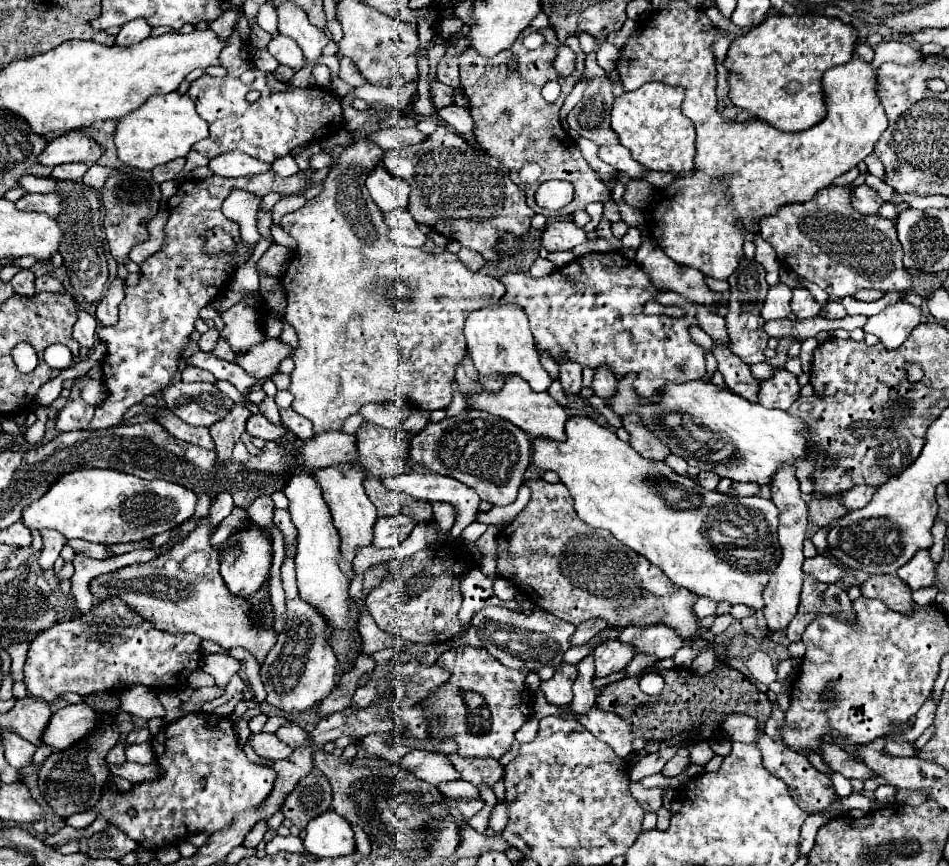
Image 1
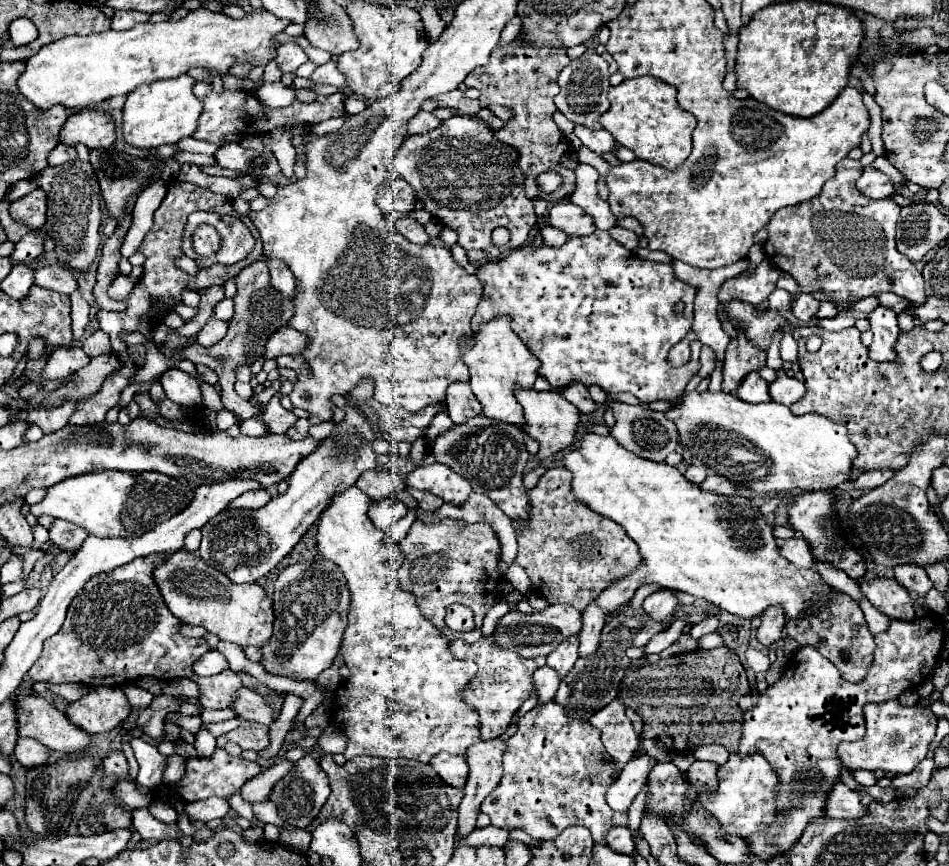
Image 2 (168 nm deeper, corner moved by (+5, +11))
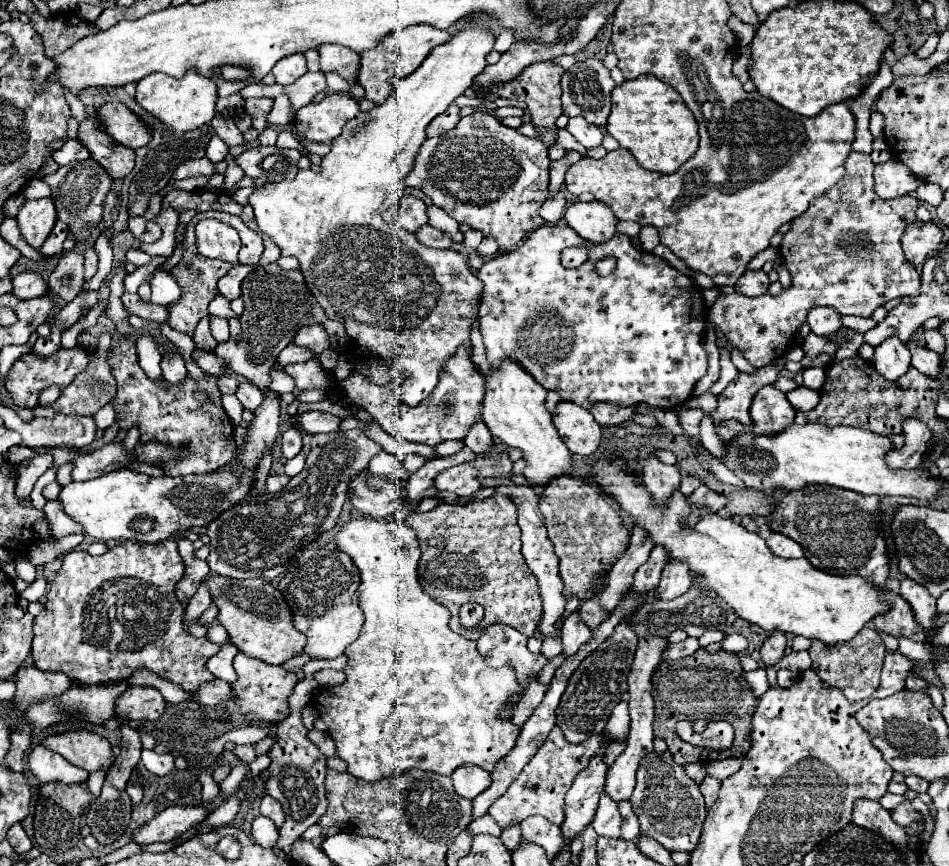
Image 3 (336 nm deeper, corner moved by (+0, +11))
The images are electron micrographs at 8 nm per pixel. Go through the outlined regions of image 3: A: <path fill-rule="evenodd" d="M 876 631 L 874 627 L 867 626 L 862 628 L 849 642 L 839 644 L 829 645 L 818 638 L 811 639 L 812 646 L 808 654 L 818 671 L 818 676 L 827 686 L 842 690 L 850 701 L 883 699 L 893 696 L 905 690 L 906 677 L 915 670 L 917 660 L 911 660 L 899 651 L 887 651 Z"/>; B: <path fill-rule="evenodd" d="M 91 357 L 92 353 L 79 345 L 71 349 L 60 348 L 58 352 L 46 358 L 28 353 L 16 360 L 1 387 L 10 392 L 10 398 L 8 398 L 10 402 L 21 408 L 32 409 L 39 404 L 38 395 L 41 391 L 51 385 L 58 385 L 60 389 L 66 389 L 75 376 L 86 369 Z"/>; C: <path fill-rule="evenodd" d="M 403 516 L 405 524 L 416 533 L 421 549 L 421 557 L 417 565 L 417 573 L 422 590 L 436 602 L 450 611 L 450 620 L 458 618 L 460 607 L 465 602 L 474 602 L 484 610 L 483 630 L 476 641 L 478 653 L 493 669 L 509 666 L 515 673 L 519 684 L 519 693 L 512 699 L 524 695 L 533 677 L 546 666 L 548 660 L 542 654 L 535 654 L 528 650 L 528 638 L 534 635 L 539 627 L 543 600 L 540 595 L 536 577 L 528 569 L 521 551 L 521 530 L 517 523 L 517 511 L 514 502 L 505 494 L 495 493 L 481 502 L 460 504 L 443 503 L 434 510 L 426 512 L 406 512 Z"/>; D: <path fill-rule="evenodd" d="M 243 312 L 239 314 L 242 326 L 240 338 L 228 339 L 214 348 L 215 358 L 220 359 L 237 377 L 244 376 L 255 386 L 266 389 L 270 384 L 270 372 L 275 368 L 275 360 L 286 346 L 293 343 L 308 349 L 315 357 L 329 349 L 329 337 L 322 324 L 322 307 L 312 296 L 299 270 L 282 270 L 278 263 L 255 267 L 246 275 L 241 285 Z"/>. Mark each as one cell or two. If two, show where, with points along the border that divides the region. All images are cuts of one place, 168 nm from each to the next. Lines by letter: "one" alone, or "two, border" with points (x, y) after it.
A: two, border (887, 651), (884, 654), (879, 683), (869, 696), (870, 698)
B: one
C: two, border (484, 629), (494, 623), (507, 624), (527, 638)
D: two, border (321, 325), (313, 323), (302, 327), (293, 336), (292, 342)

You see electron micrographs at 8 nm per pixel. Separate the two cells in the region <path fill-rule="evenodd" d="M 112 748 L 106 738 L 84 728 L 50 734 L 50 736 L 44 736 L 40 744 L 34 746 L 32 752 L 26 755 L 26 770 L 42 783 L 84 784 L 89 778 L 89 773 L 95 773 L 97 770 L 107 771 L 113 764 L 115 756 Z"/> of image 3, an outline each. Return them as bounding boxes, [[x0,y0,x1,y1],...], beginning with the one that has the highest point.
[[40,728,115,773],[26,744,89,784]]

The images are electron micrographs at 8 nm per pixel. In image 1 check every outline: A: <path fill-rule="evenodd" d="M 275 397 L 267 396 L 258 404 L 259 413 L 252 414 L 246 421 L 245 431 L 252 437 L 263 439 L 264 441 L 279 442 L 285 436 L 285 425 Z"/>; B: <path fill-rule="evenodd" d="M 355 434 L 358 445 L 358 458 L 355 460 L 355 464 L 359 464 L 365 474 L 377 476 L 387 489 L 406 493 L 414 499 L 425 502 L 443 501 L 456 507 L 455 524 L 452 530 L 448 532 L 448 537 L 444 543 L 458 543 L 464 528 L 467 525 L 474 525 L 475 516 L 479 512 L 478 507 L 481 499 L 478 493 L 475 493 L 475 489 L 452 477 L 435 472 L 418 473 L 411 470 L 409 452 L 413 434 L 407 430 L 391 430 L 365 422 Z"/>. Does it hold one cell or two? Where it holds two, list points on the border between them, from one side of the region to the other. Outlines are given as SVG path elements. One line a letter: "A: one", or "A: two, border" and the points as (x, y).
A: two, border (259, 413), (272, 421), (284, 428)
B: two, border (411, 471), (399, 474), (376, 475)

